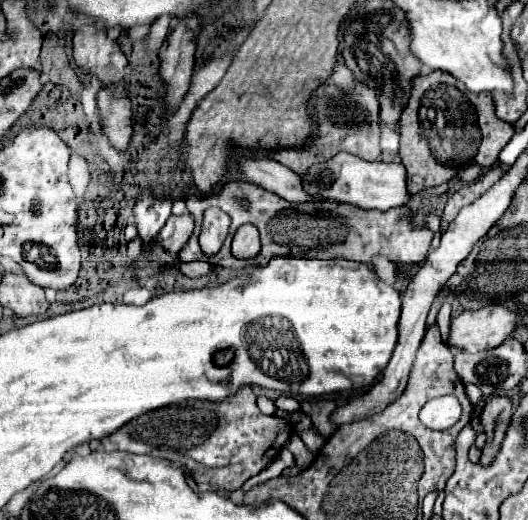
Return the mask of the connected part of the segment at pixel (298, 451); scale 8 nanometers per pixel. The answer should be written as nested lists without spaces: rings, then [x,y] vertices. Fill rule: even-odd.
[[[294,435],[288,443],[286,443],[286,447],[292,451],[292,455],[294,455],[296,460],[296,467],[300,467],[300,469],[306,469],[314,459],[310,459],[311,455],[306,445],[300,441],[300,437],[298,435]]]

